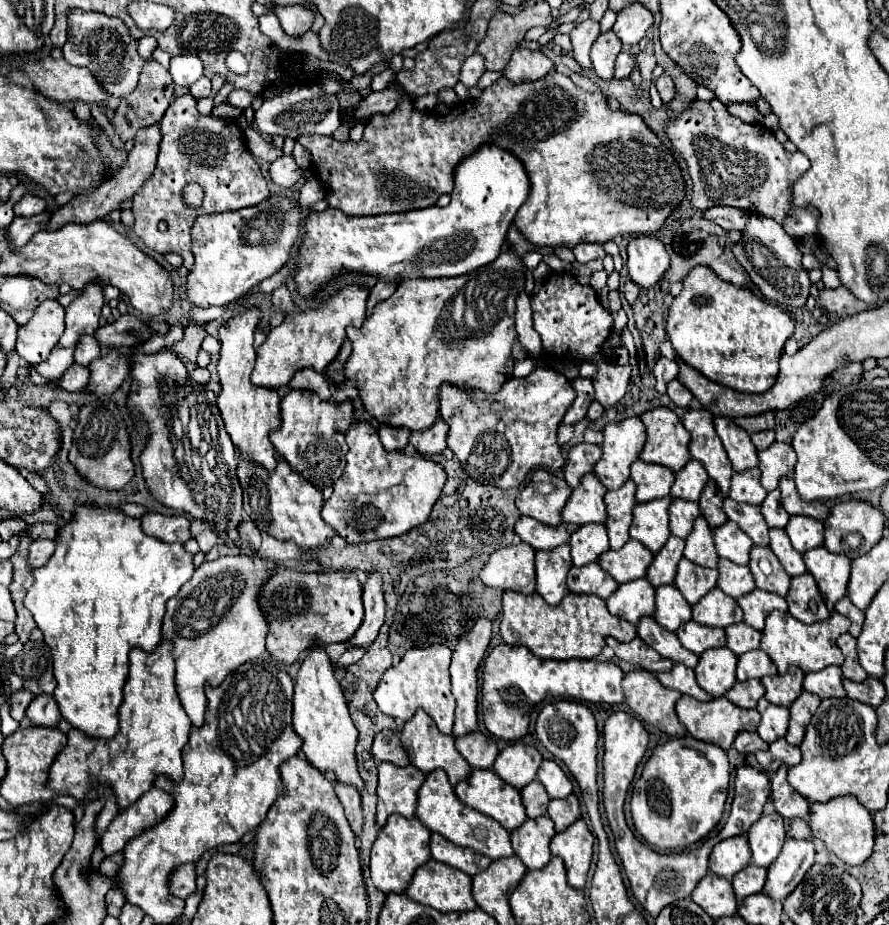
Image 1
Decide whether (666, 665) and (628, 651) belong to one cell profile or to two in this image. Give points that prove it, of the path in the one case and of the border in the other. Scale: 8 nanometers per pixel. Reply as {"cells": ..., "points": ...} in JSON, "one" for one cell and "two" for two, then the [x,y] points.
{"cells":"one","points":[[656,665]]}

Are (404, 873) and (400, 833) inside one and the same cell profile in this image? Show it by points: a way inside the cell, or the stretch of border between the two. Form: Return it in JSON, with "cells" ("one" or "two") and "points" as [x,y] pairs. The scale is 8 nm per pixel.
{"cells":"one","points":[[399,853]]}

